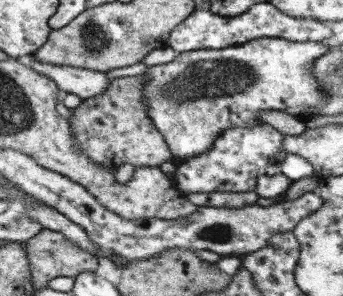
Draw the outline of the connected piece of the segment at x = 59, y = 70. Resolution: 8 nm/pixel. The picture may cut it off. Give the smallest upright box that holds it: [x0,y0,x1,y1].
[31,54,110,100]

